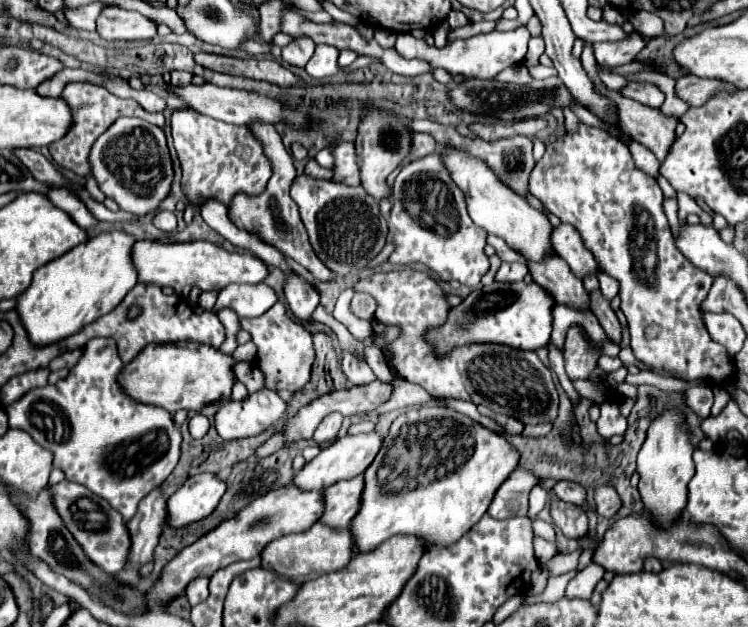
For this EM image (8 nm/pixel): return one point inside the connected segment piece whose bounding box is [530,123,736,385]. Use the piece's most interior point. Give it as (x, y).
(586, 178)

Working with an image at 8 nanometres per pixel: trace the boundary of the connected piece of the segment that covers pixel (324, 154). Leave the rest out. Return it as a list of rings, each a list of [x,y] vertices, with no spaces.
[[[330,143],[330,147],[326,147],[324,151],[318,151],[316,161],[318,161],[322,167],[328,167],[328,169],[334,167],[334,155],[332,155],[334,147],[336,147],[336,143]]]

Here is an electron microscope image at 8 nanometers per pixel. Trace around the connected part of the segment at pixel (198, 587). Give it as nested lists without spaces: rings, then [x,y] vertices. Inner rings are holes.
[[[198,577],[186,587],[186,597],[188,597],[190,605],[198,605],[198,603],[202,603],[208,597],[208,593],[210,593],[208,591],[208,583],[210,583],[210,579]]]

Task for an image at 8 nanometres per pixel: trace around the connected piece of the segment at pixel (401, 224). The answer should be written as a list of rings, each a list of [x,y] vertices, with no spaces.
[[[440,153],[426,155],[422,159],[414,159],[408,165],[402,167],[402,171],[396,177],[394,193],[392,193],[392,209],[388,217],[388,243],[394,245],[394,251],[390,255],[390,263],[396,265],[410,265],[410,263],[422,263],[428,269],[432,269],[442,281],[450,281],[450,277],[458,279],[462,285],[478,287],[482,275],[488,271],[488,257],[484,253],[486,245],[484,229],[474,225],[474,221],[468,217],[466,211],[466,199],[460,187],[452,181],[450,171],[444,165],[444,159]]]

